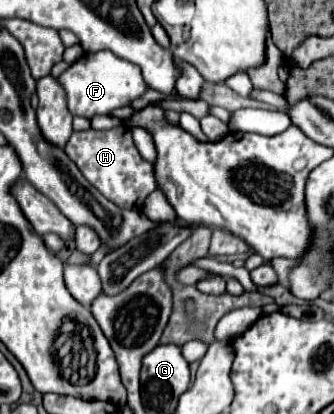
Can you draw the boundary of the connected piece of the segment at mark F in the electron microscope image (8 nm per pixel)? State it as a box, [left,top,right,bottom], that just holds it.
[57,50,147,118]

